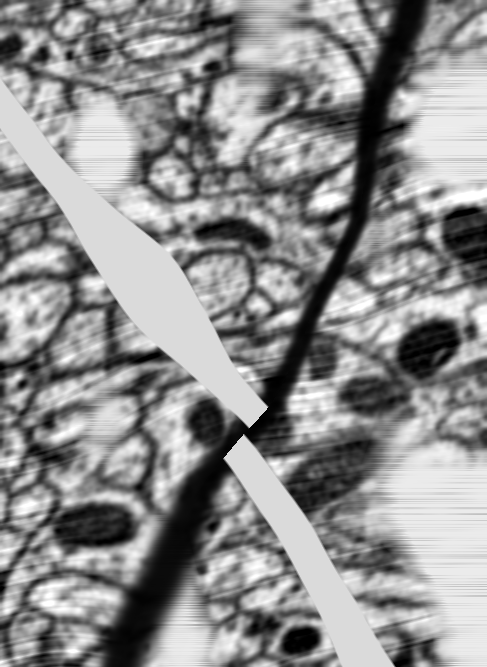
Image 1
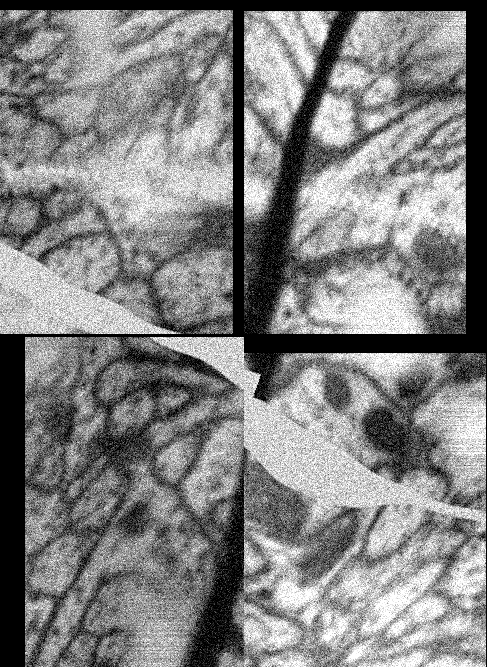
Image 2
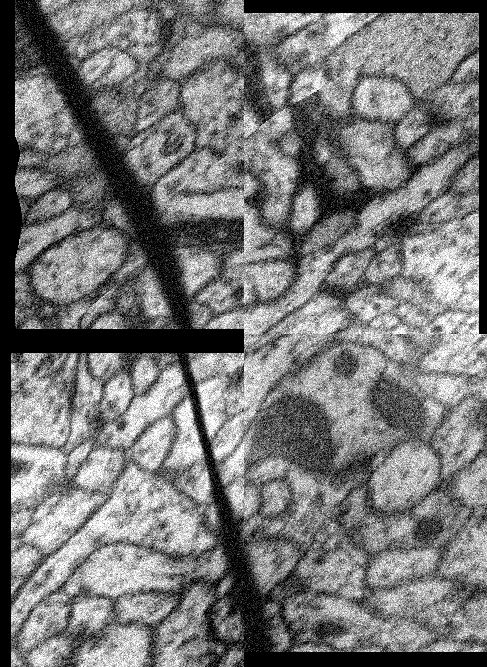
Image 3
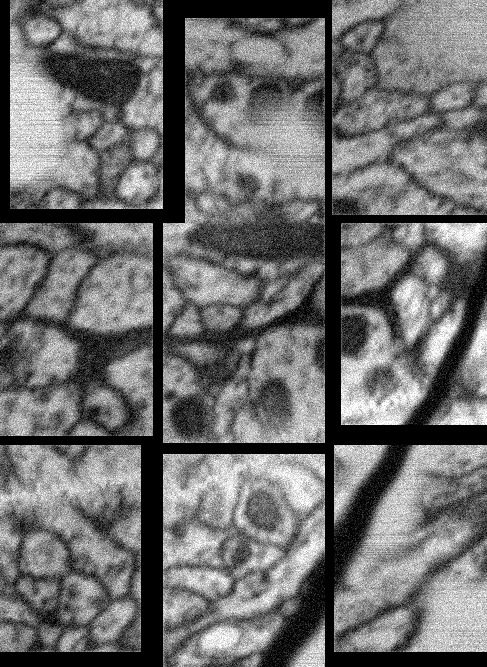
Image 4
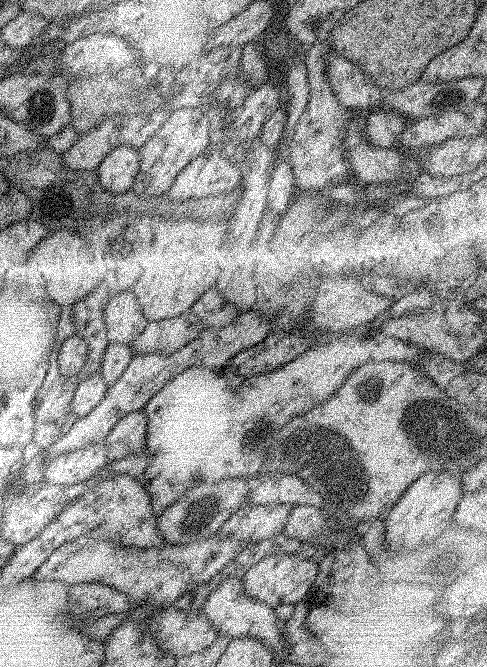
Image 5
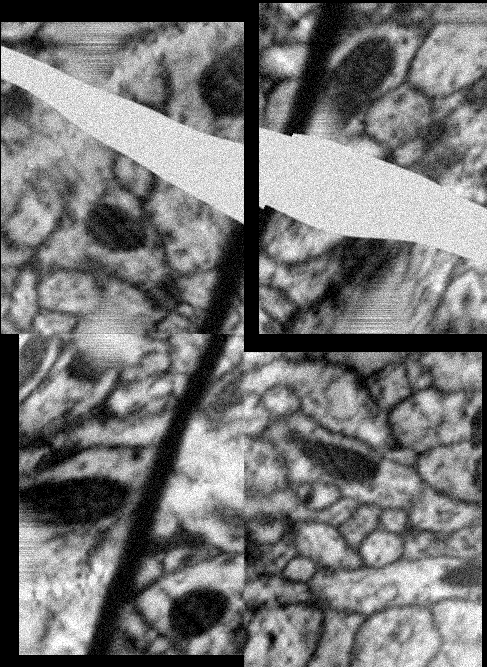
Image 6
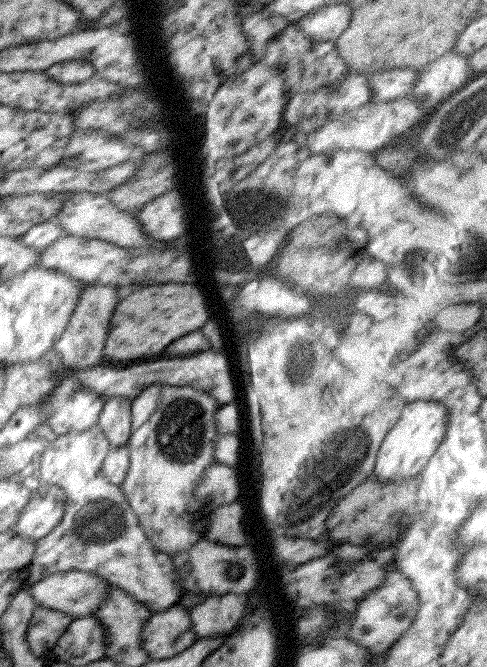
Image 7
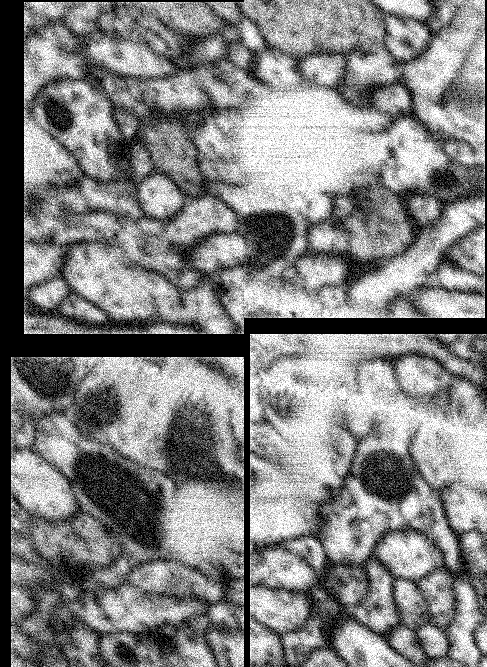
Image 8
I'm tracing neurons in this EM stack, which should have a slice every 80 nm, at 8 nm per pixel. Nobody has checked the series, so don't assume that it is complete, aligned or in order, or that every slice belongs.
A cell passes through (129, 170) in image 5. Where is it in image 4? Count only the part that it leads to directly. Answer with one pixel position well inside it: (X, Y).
(139, 180)

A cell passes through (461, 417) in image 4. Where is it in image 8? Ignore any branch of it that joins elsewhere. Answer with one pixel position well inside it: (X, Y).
(44, 492)

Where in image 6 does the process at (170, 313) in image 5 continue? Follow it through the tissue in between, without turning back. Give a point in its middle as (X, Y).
(378, 662)

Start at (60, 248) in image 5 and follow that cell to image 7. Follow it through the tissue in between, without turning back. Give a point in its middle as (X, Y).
(26, 318)

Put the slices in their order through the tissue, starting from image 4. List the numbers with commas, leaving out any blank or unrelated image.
4, 6, 7, 8, 1, 2, 3, 5

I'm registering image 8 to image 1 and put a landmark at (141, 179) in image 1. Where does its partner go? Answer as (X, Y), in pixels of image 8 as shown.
(188, 198)

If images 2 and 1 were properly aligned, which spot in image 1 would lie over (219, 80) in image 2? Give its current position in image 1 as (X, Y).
(228, 112)

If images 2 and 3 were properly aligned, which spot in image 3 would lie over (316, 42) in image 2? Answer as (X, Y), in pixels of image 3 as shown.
(274, 77)

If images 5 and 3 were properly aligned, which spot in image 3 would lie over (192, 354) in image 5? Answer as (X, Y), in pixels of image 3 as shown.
(209, 366)

